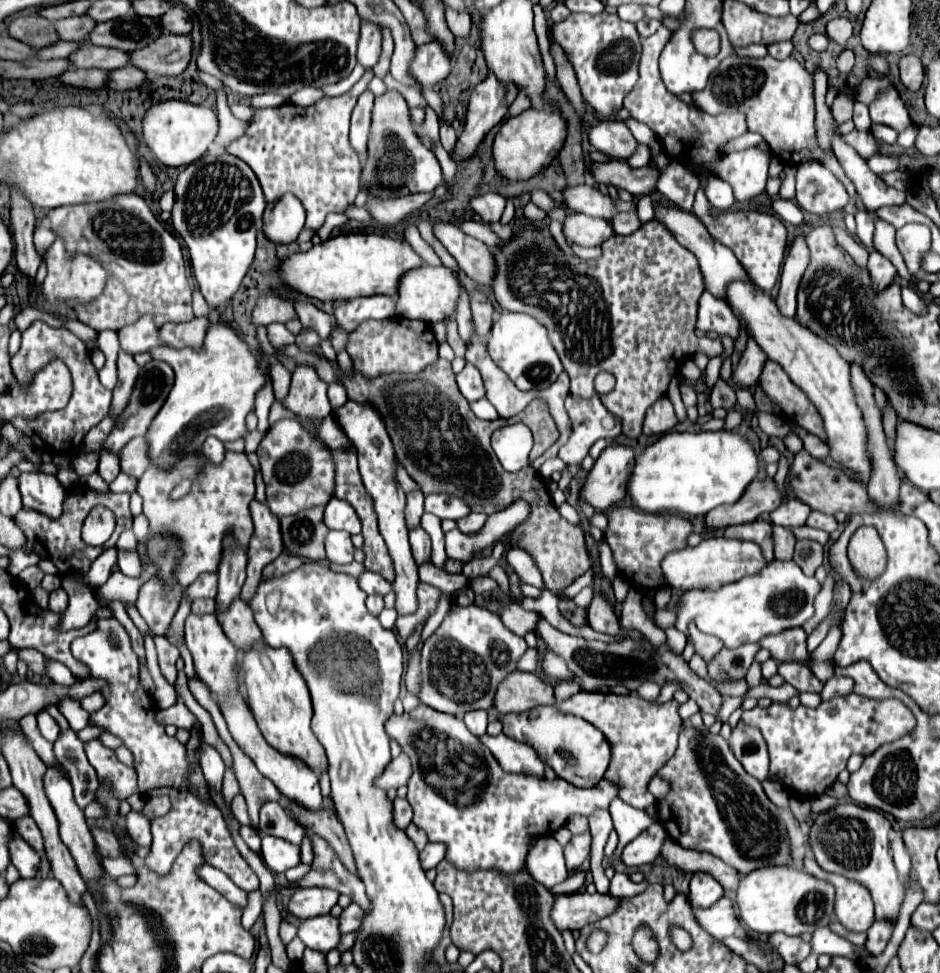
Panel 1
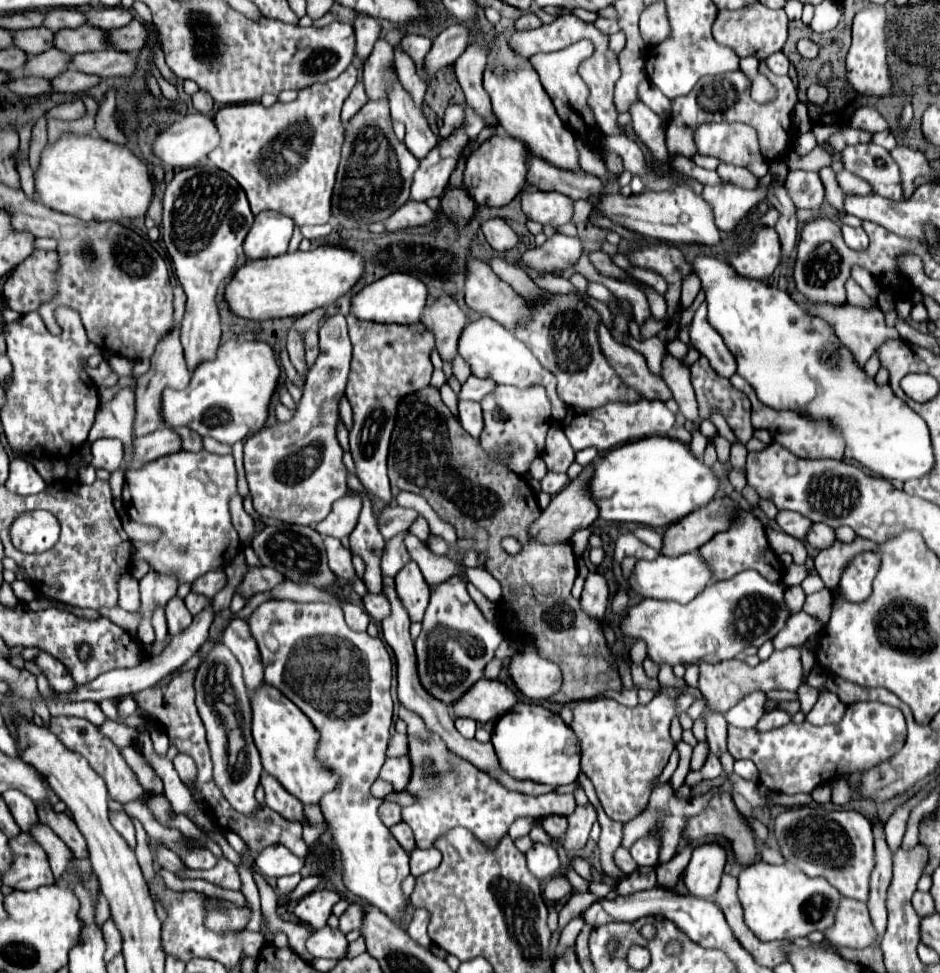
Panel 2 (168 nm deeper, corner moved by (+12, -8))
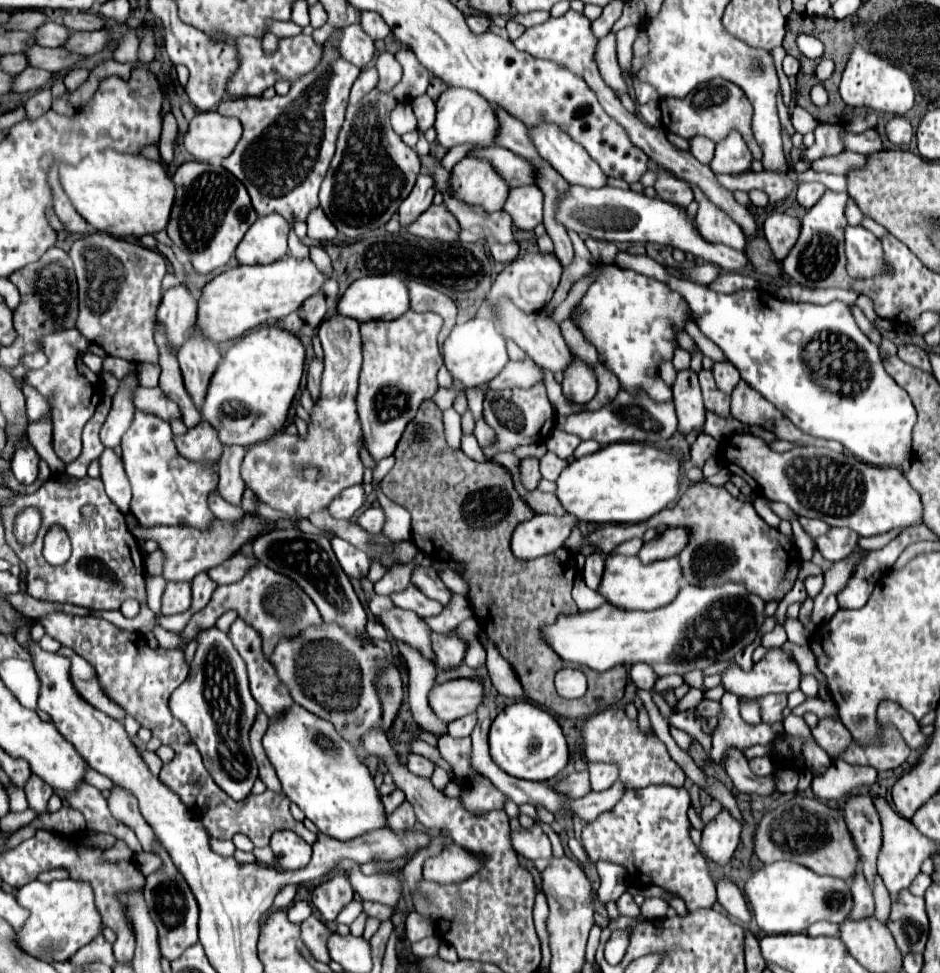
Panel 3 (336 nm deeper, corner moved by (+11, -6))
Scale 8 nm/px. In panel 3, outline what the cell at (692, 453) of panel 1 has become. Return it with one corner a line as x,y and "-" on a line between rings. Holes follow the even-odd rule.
612,443
588,457
574,459
556,479
560,505
586,523
642,523
678,497
678,457
642,443

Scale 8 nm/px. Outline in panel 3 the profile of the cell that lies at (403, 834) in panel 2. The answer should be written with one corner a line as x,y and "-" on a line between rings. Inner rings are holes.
404,801
390,817
388,817
388,827
390,829
414,829
416,825
416,815
414,815
414,807

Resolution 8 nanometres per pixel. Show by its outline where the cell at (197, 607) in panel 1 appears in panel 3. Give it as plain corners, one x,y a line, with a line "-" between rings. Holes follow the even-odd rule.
206,571
196,575
192,579
192,607
190,607
190,613
198,613
200,609
204,609
216,587
218,585
208,577

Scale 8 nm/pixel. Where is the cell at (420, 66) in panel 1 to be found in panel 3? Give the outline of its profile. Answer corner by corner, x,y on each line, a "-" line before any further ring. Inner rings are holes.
470,15
470,17
466,17
466,23
474,33
484,33
490,29
492,19
490,19
490,15

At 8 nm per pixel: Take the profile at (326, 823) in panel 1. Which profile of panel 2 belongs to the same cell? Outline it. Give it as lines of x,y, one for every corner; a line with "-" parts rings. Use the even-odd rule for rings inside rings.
263,775
261,785
265,789
265,801
267,801
269,809
277,811
287,821
297,821
301,825
311,825
307,821
305,813
303,813
303,803
297,797
293,797
275,777

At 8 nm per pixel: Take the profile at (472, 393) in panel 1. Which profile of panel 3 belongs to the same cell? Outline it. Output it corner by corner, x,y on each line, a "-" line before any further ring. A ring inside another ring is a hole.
524,357
522,361
510,361
500,371
500,375
490,381
490,389
506,389
506,387
530,389
542,381
544,381
544,371
536,367
530,357

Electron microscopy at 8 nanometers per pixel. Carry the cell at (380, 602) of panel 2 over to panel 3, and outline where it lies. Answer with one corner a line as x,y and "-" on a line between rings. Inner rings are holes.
394,607
386,613
382,613
380,623
398,639
404,641
406,645
418,649
428,661
436,661
436,655
432,651
432,641
430,641
430,633
432,629
426,625
424,619
420,619
416,613

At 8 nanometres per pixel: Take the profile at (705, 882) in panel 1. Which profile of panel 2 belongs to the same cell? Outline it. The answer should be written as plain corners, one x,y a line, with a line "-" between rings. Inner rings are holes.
701,845
693,849
691,861
683,871
683,883
695,897
711,899
719,887
727,853
719,845

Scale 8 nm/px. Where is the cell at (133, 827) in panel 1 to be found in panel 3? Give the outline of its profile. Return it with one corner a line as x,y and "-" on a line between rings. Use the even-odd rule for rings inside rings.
82,783
76,791
66,793
66,801
70,803
70,807
84,813
88,829
102,831
102,833
112,833
114,837
124,839
134,853
142,851
142,845
136,839
134,831
112,817
106,799
102,797
102,793
96,787
92,787
88,783

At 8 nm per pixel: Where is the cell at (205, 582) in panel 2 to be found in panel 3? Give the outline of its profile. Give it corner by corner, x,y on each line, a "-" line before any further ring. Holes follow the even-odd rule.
236,553
234,557
226,559
222,565
214,567
208,571
208,575
218,583
218,585
228,585
240,581
248,569
256,565
256,557
252,553

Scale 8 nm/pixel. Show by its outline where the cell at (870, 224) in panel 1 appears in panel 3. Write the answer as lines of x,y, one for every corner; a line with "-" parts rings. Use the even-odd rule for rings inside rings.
846,227
846,271
854,279
872,279
884,273
886,259
882,243
868,229

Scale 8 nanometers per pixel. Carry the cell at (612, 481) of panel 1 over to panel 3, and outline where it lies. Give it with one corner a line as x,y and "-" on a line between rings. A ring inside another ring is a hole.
570,513
564,517
534,515
530,521
524,521
514,529
510,541
512,555
520,561
530,561
554,553
564,545
576,523
576,517

